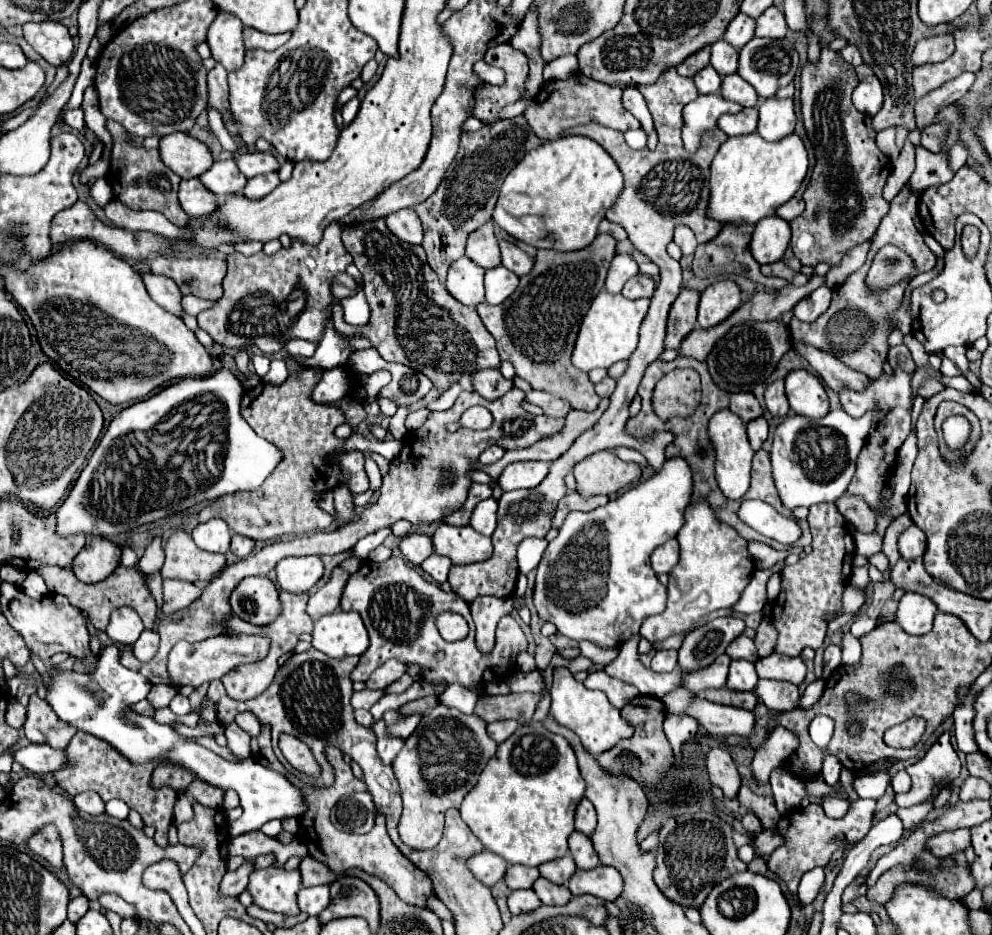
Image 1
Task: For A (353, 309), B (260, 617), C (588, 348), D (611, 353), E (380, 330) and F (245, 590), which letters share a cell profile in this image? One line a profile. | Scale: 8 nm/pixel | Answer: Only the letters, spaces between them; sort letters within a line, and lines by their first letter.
A
B F
C D
E

